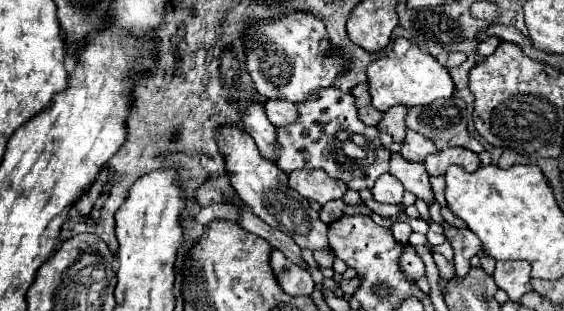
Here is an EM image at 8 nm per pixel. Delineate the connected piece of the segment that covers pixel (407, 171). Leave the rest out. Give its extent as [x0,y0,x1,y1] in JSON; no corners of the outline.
[390,153,436,205]

